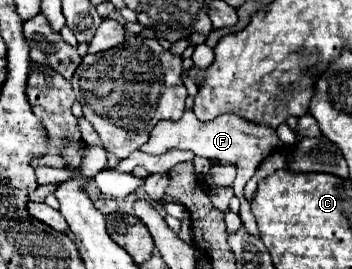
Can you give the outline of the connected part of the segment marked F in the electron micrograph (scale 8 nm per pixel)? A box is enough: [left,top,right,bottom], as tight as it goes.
[140,110,294,236]

